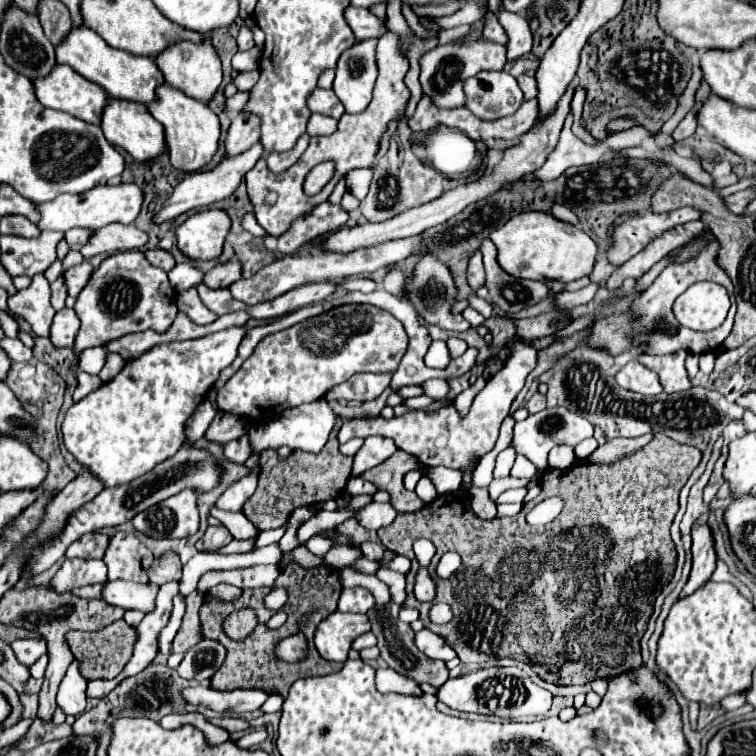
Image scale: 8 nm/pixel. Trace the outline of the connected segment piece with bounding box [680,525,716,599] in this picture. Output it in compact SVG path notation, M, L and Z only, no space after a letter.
M694 525L692 527L692 569L686 585L682 587L680 599L692 595L698 587L702 587L716 565L716 553L714 553L714 543L708 525Z

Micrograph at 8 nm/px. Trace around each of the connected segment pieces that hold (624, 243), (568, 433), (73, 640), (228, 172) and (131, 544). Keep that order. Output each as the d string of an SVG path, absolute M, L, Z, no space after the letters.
M682 207L666 213L638 213L636 217L630 217L618 225L614 231L614 243L606 251L606 257L612 261L612 265L620 267L664 231L694 219L700 219L700 213L692 207Z
M554 407L554 409L544 409L540 413L528 415L524 421L518 421L514 427L512 435L512 447L518 455L524 455L528 461L532 461L538 469L546 469L548 463L548 453L556 445L578 445L582 439L592 437L592 423L586 421L584 417L570 413L568 409Z
M118 619L100 631L92 631L92 633L70 631L66 635L66 641L68 641L74 657L80 661L80 671L88 681L90 679L114 679L124 669L128 659L132 657L134 639L136 639L136 633L130 625L126 625L124 619Z
M258 141L258 143L252 145L250 151L240 153L238 157L228 157L228 159L224 159L216 169L204 171L204 173L194 173L194 175L186 177L184 181L180 181L180 183L174 187L174 193L172 193L170 199L164 203L164 207L158 211L158 215L154 217L154 221L156 221L156 223L172 221L172 219L176 219L178 215L182 215L182 213L186 213L186 211L190 211L190 209L202 209L202 207L208 207L208 205L220 201L220 199L230 197L230 195L236 191L236 187L240 185L242 177L244 177L264 155L266 155L266 151L262 149L262 143Z
M116 533L104 553L108 581L147 583L147 569L154 561L153 554L130 533Z

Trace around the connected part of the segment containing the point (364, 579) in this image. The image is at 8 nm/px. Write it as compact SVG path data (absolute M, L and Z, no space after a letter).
M354 573L354 579L352 579L352 587L364 587L368 589L374 597L376 597L376 603L384 605L384 603L390 603L392 595L390 595L390 589L386 583L382 583L376 575L366 575L366 573Z

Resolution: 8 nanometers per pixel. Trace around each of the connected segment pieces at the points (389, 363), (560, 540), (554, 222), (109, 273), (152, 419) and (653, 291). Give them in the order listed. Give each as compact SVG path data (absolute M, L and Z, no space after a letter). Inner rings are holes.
M338 305L284 331L266 335L232 379L218 389L218 409L266 421L288 407L316 401L354 373L394 371L408 347L402 323L374 305Z
M654 435L654 439L644 447L640 449L638 453L634 453L632 457L620 461L620 463L612 463L612 465L588 465L588 463L578 463L574 465L574 469L548 469L542 477L542 493L530 501L528 505L522 507L522 511L514 517L496 517L492 521L482 521L478 519L472 509L470 509L470 495L466 491L456 491L456 493L446 493L446 495L438 495L432 503L428 503L426 507L422 507L420 511L414 511L414 513L400 513L388 527L382 527L378 531L378 537L380 541L384 543L386 549L398 553L398 555L406 555L410 561L412 561L412 569L408 573L408 579L406 579L406 607L416 607L418 613L420 613L420 621L434 633L438 633L458 655L458 659L462 663L482 663L486 661L484 655L494 655L494 657L510 657L510 659L518 659L518 661L524 661L528 665L532 665L544 679L546 679L546 669L548 669L548 675L552 681L556 683L562 683L562 685L584 685L588 681L594 681L594 679L612 679L612 677L618 677L622 675L624 671L630 671L630 669L636 669L642 665L642 657L640 657L640 639L646 631L646 623L652 615L652 605L654 605L654 599L656 595L662 591L662 587L670 581L672 573L674 573L674 567L676 567L676 549L674 549L674 543L670 539L670 525L672 525L672 519L678 511L678 493L682 489L682 485L688 481L690 473L696 469L696 465L700 463L702 459L702 453L694 447L688 447L688 445L682 445L682 443L676 443L674 439L666 437L666 435ZM544 497L562 497L564 499L564 509L562 513L550 521L548 525L544 527L534 527L534 525L528 525L526 523L526 513L540 501L544 501ZM416 539L430 539L436 547L436 555L432 557L432 565L436 565L440 561L440 557L446 553L446 551L456 551L460 553L462 557L462 565L460 569L446 581L440 583L440 587L436 587L436 597L434 597L434 603L438 601L444 601L452 607L452 613L454 613L454 619L448 623L448 625L432 625L430 619L428 619L428 609L432 607L432 601L428 603L422 603L414 597L414 581L416 581L416 575L420 571L420 563L418 559L414 557L414 551L412 551L412 543Z
M524 211L510 217L502 227L490 233L490 239L498 247L498 263L506 273L536 281L568 283L588 277L598 255L598 247L588 233L544 211Z
M120 251L106 257L100 267L94 269L90 281L86 283L86 289L82 289L74 305L74 311L82 321L74 343L76 355L80 355L80 351L84 351L86 347L102 345L126 333L146 329L166 333L166 329L174 323L174 317L178 315L174 299L176 291L170 285L166 273L158 267L152 267L142 251ZM102 309L108 313L98 315L98 311Z
M230 327L200 339L170 341L166 345L154 345L154 349L148 349L138 359L128 361L112 381L104 383L100 389L92 391L66 411L62 421L66 449L78 459L78 463L88 467L90 473L104 483L104 487L122 485L154 469L154 465L172 457L184 443L186 421L206 399L206 393L220 377L220 371L236 359L236 351L244 333L244 327Z
M718 239L710 241L694 259L684 261L684 263L672 263L668 265L658 277L656 281L642 293L642 297L634 303L634 317L632 315L614 315L608 317L604 321L598 321L594 325L594 335L592 335L592 345L594 347L604 347L608 349L612 355L618 355L620 351L628 349L628 347L638 347L638 345L648 345L642 347L642 351L646 353L654 353L654 355L662 355L662 353L676 353L680 349L688 351L688 353L708 353L708 351L716 351L716 347L720 347L724 343L724 339L730 335L732 323L734 323L734 297L732 297L732 281L728 277L728 273L718 265ZM696 281L714 281L720 283L728 289L728 295L732 299L732 307L728 311L726 321L706 333L699 333L686 327L682 327L672 313L672 303L678 295L682 295L692 283Z

